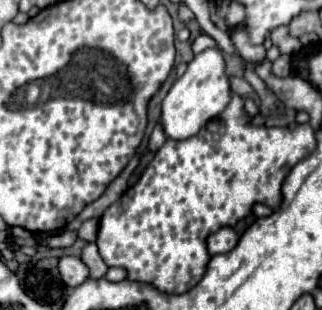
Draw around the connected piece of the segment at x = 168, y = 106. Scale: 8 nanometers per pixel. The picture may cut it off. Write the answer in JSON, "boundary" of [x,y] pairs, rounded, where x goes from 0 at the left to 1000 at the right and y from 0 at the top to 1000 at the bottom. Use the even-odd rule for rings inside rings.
{"boundary":[[[643,155],[587,200],[575,239],[543,258],[500,342],[506,419],[525,445],[575,452],[587,439],[606,439],[661,374],[686,368],[705,348],[717,323],[717,271],[699,226],[699,187],[674,155]]]}

